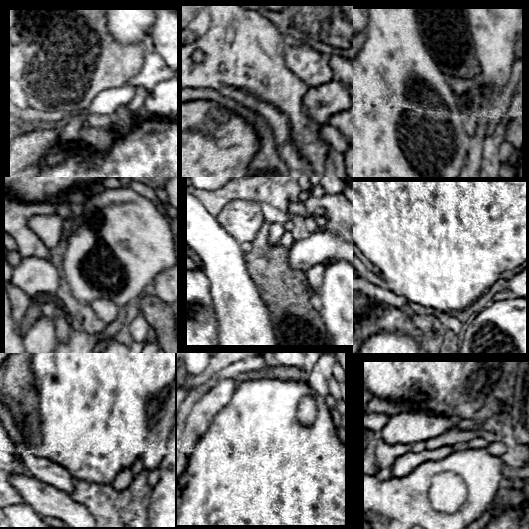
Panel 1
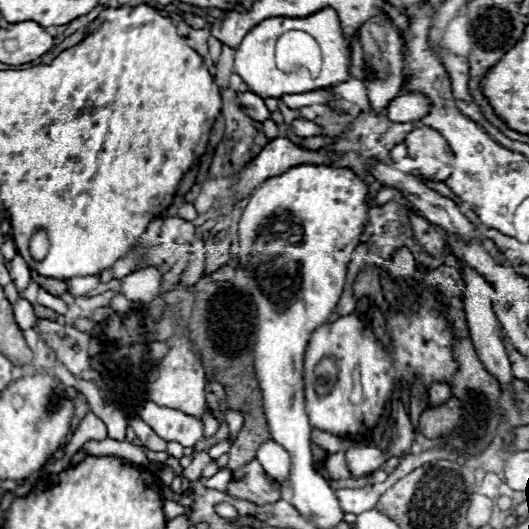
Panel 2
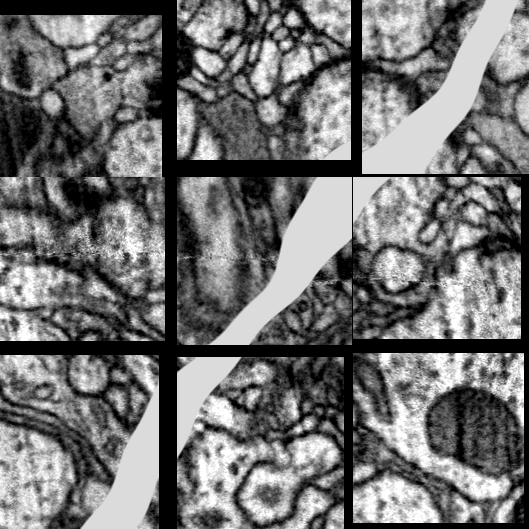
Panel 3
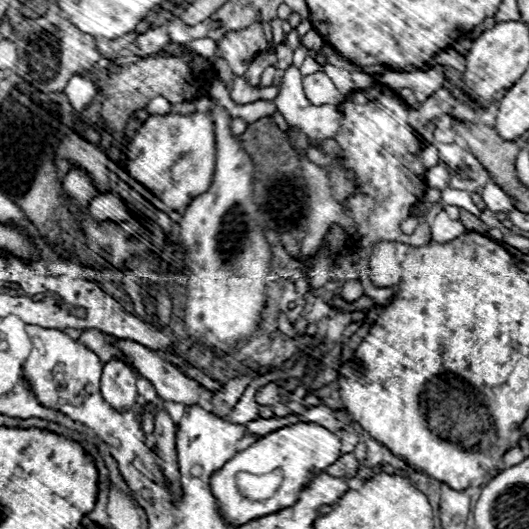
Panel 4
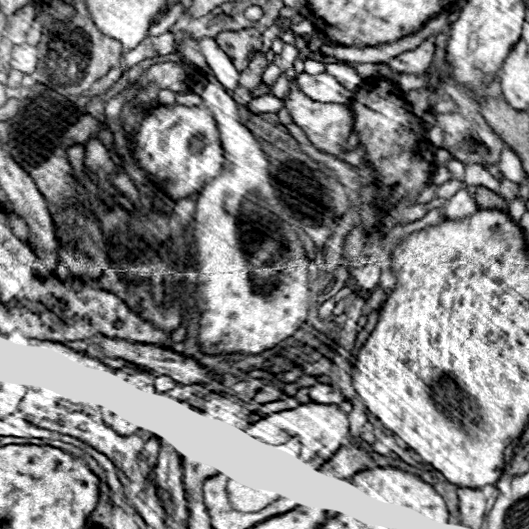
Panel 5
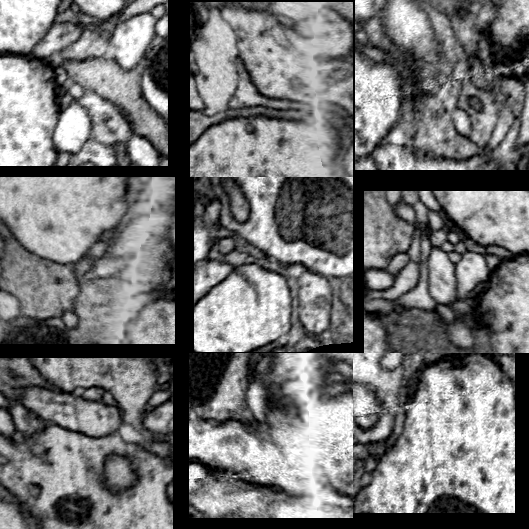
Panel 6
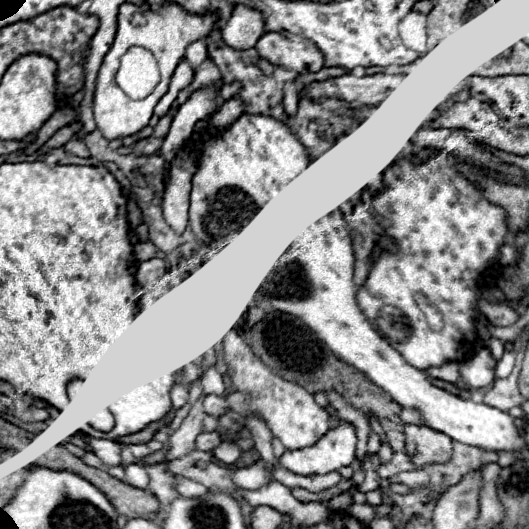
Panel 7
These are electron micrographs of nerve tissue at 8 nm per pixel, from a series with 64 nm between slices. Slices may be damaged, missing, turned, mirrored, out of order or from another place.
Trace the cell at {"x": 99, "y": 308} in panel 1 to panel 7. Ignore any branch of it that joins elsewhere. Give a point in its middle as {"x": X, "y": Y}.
{"x": 188, "y": 488}

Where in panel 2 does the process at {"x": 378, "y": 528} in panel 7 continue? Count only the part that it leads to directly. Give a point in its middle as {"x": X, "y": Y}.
{"x": 170, "y": 509}

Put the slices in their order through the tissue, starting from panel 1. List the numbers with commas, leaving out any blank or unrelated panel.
1, 7, 2, 5, 4, 3, 6

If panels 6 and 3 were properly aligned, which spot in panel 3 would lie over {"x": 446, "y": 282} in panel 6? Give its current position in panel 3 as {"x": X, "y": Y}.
{"x": 267, "y": 72}

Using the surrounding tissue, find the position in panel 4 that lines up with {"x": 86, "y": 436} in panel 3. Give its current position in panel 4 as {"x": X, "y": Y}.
{"x": 113, "y": 442}

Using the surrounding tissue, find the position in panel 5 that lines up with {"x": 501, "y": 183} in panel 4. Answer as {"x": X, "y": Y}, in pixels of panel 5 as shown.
{"x": 522, "y": 158}

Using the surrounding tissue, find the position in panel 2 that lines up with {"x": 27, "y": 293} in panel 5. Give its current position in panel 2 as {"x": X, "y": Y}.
{"x": 500, "y": 276}

